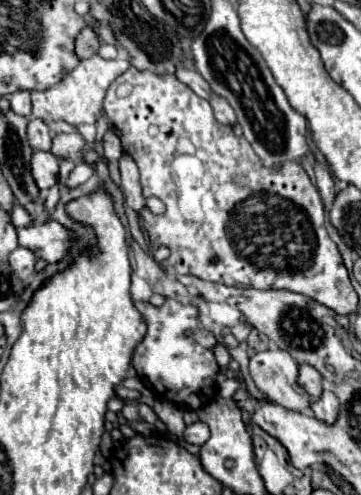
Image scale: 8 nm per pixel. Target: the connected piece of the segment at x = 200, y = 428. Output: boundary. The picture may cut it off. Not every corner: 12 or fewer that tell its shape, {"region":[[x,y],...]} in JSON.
{"region":[[204,422],[190,424],[184,430],[184,440],[204,444],[210,430]]}

